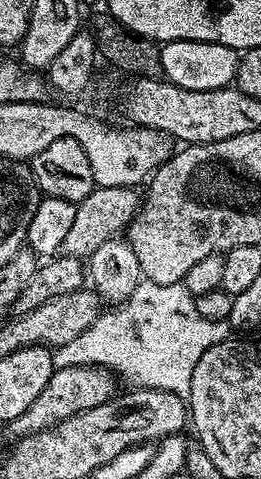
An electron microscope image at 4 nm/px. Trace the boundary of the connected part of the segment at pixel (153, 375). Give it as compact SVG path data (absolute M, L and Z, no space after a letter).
M140 281L124 302L113 309L106 309L80 337L68 345L53 348L55 368L66 366L92 366L105 368L119 380L130 383L131 388L156 389L173 395L189 396L192 369L196 361L212 349L212 345L229 338L227 321L207 321L200 317L190 295L182 283L160 285Z

